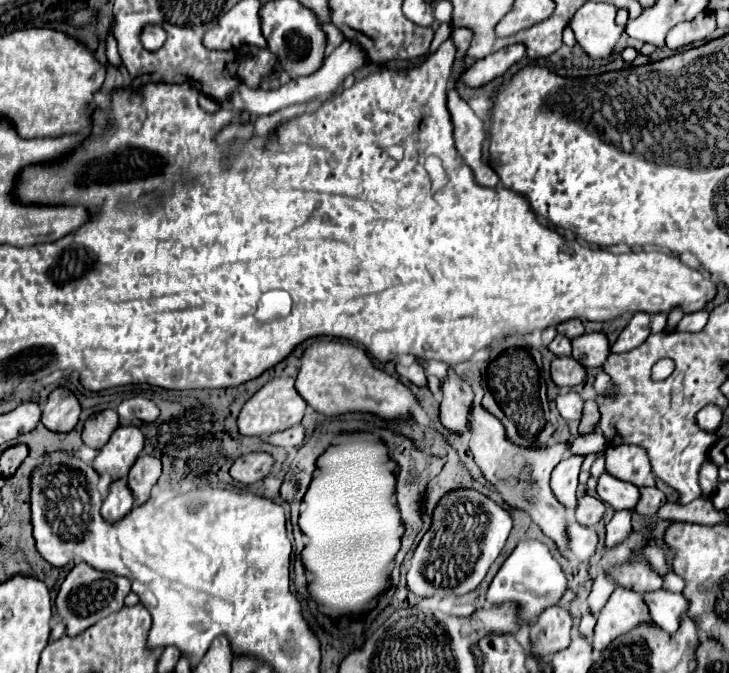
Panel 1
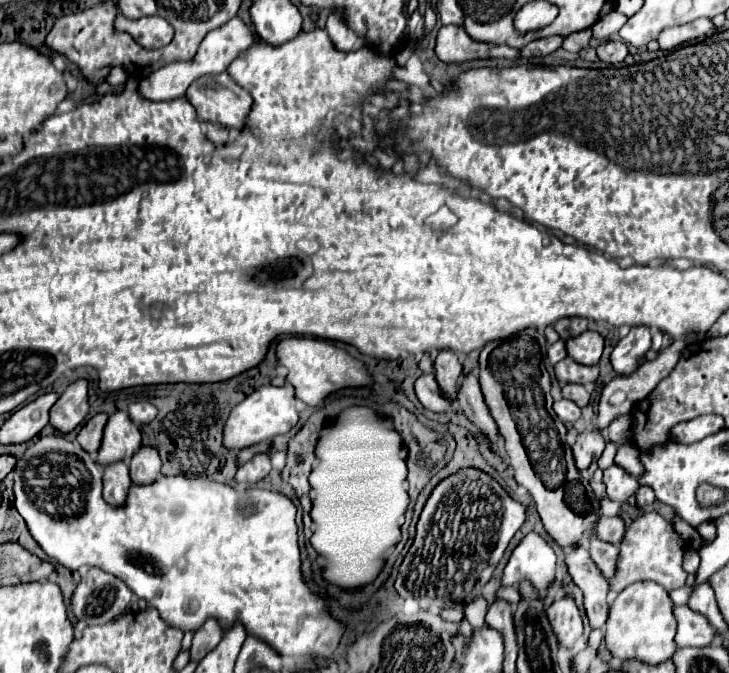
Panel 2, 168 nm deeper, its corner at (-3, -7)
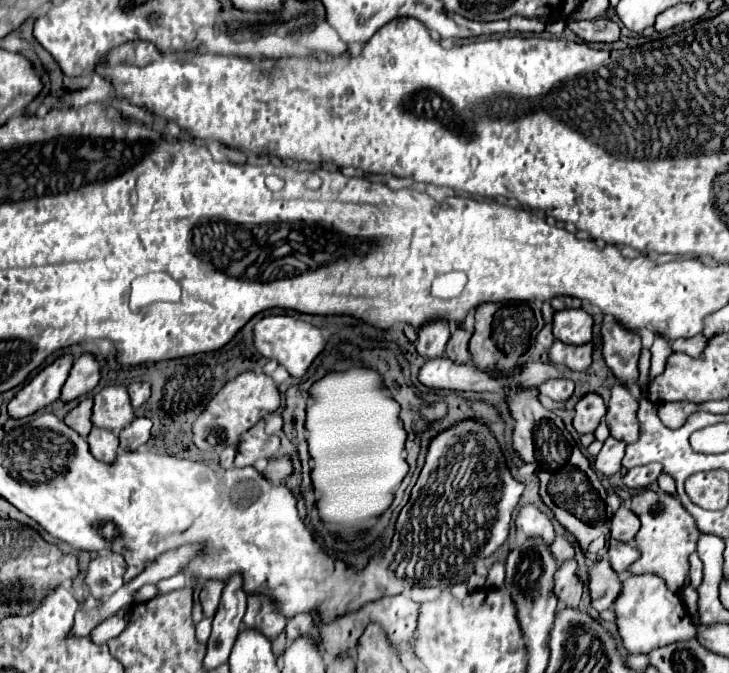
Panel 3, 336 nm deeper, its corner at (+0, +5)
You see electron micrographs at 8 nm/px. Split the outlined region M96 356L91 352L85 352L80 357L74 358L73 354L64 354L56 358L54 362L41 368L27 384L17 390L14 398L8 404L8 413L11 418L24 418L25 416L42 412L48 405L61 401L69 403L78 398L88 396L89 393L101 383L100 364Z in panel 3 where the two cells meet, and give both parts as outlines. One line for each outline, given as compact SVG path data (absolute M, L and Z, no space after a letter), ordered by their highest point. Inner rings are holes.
M85 352L74 361L66 383L62 387L59 401L69 403L78 398L88 396L101 383L100 364L91 352Z
M64 354L54 362L41 368L27 384L17 390L14 398L8 404L8 413L11 418L42 412L48 405L59 401L62 387L72 371L75 358L73 354Z

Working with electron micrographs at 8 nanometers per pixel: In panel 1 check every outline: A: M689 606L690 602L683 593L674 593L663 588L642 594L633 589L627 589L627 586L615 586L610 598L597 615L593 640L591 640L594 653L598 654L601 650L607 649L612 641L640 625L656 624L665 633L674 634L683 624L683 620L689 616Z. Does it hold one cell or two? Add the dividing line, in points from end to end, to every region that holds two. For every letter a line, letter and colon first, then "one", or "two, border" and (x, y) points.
A: two, border (644, 594), (643, 597), (653, 623)

